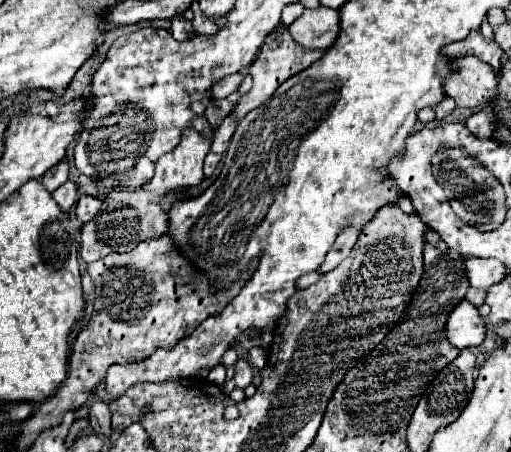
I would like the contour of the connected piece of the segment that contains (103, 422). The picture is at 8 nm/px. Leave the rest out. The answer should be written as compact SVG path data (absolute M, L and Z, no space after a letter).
M95 398L93 404L91 404L89 424L95 430L95 434L111 436L111 414L109 414L109 406L101 398Z

